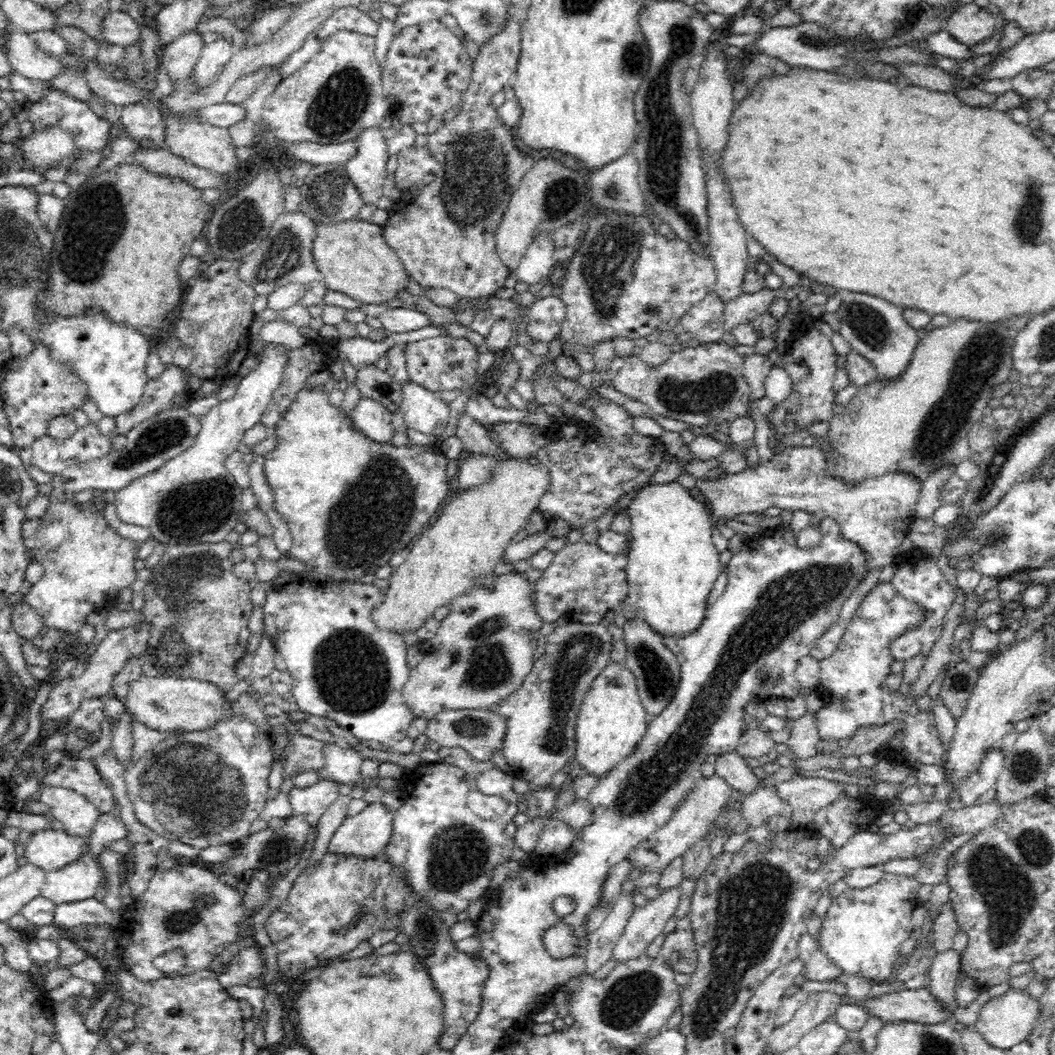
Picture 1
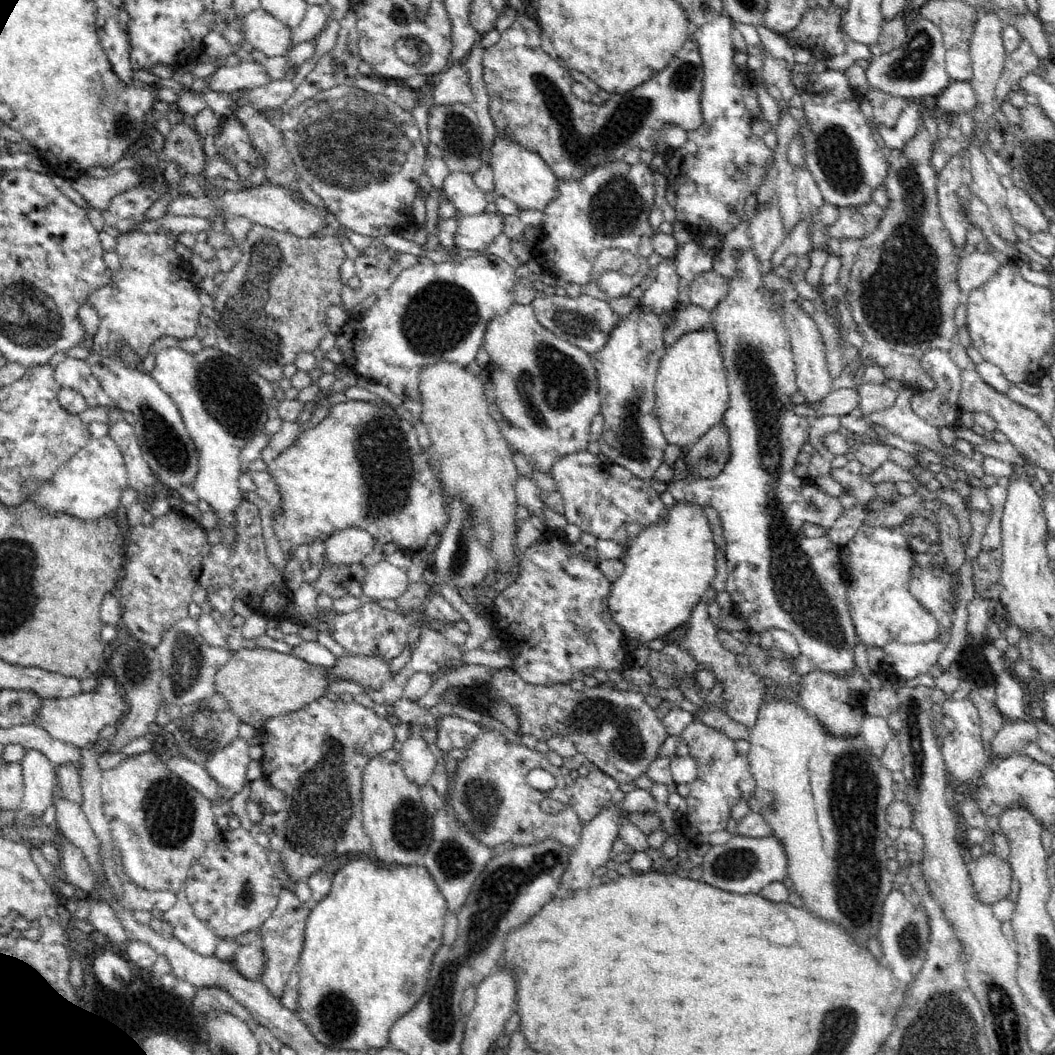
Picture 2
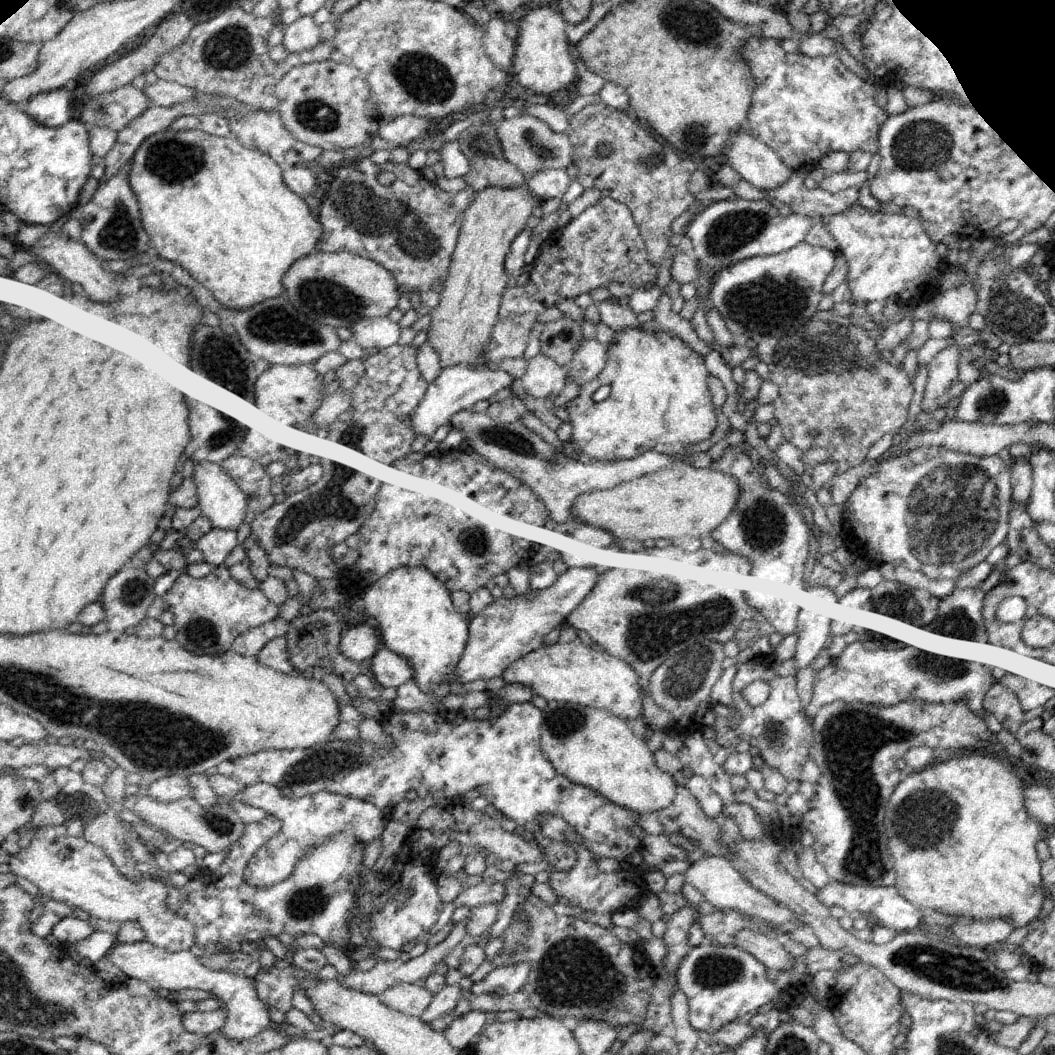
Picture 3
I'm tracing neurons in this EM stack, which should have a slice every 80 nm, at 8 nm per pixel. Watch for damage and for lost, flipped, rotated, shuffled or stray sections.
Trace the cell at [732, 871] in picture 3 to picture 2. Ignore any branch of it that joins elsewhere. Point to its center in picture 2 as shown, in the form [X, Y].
[766, 231]

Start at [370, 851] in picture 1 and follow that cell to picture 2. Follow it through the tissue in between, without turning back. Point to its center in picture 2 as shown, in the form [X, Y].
[522, 176]

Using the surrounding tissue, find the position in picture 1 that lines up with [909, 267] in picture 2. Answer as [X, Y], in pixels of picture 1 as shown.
[748, 933]

